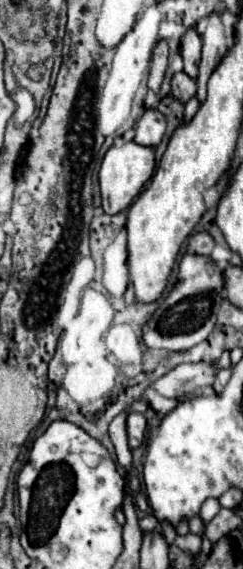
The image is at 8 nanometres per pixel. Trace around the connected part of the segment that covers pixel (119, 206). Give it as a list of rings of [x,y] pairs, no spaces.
[[[127,141],[123,145],[113,145],[101,163],[99,169],[99,185],[101,185],[101,199],[103,211],[107,215],[115,215],[131,205],[131,201],[143,191],[143,185],[151,179],[155,171],[155,151],[153,147],[139,145],[135,141]]]

